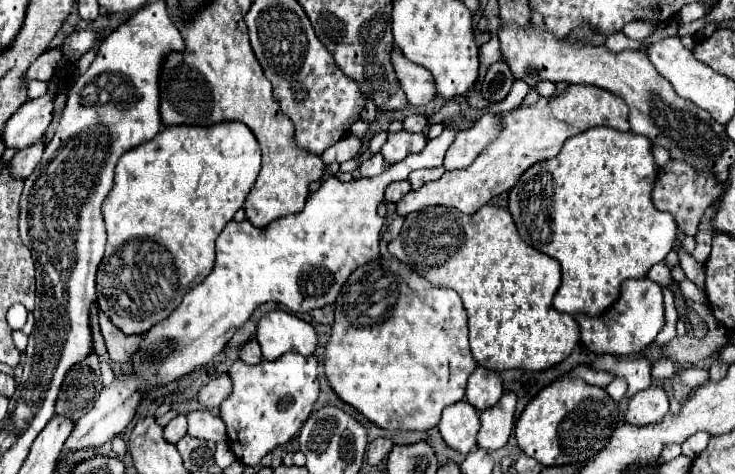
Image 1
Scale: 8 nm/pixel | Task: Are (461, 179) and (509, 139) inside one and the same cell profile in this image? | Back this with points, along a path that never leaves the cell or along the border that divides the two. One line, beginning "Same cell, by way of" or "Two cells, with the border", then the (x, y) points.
Same cell, by way of (484, 162)

